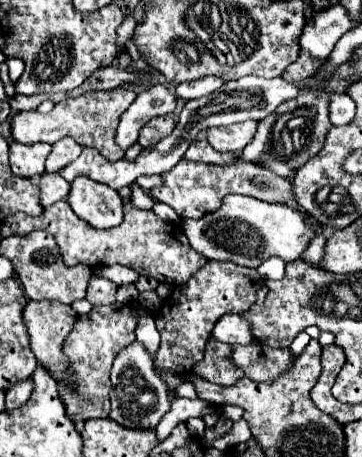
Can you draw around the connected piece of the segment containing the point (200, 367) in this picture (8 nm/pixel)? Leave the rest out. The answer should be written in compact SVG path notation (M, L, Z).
M213 338L205 348L205 358L193 366L193 372L221 386L229 386L235 380L243 378L243 372L239 368L233 368L233 362L229 360L229 344L221 344Z

